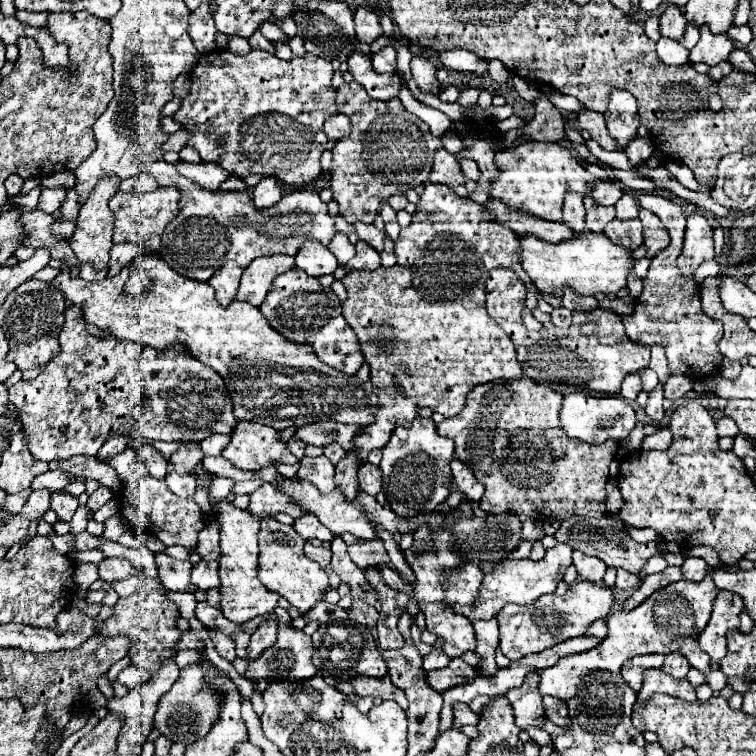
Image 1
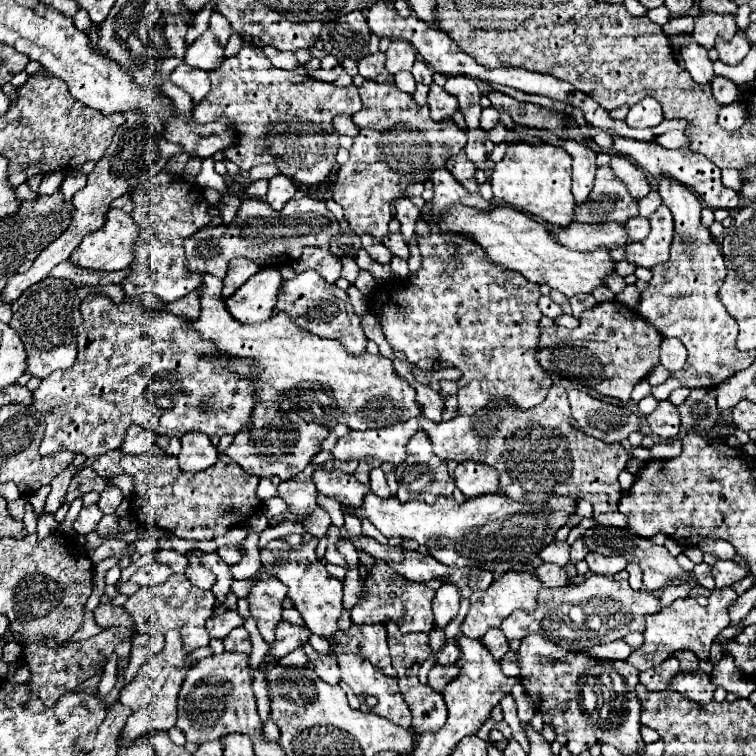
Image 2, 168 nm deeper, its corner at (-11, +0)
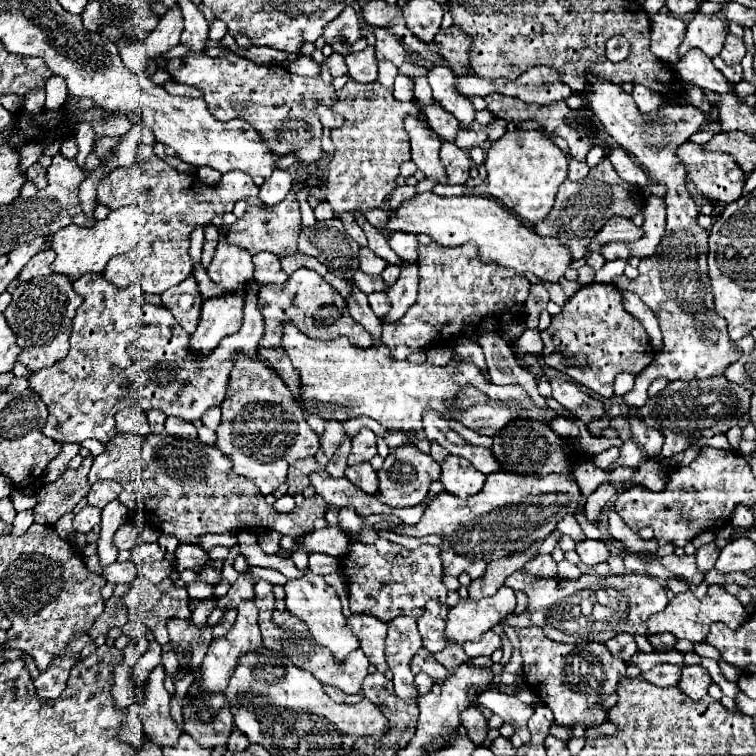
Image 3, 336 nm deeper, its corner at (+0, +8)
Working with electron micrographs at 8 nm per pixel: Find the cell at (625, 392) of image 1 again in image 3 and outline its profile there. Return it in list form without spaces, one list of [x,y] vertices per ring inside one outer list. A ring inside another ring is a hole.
[[[621,372],[621,374],[615,378],[615,394],[621,396],[621,394],[629,392],[629,390],[633,388],[633,382],[635,382],[635,376],[633,376],[633,374]]]

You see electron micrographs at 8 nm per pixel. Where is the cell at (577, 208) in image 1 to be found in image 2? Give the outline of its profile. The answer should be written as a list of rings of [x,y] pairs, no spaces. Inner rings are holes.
[[[562,140],[560,146],[572,156],[572,194],[576,204],[584,204],[594,188],[596,152],[574,140]]]

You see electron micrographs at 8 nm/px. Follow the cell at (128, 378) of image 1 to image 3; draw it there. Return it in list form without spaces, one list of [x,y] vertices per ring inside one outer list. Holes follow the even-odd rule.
[[[85,274],[77,282],[73,282],[73,290],[83,296],[83,304],[79,306],[73,328],[71,328],[71,348],[69,354],[57,364],[37,370],[29,376],[29,386],[41,396],[41,400],[49,408],[49,418],[43,428],[43,434],[53,438],[55,442],[77,442],[81,444],[87,438],[95,438],[107,444],[115,434],[115,414],[127,406],[141,406],[145,412],[157,408],[167,416],[179,416],[183,420],[199,420],[209,408],[219,406],[225,398],[229,372],[233,368],[233,354],[243,352],[247,356],[257,358],[257,342],[263,336],[263,316],[257,308],[259,284],[251,282],[247,286],[245,302],[243,302],[243,324],[237,334],[227,336],[215,352],[209,356],[193,356],[187,352],[189,334],[177,324],[173,314],[163,306],[153,306],[145,300],[145,292],[139,284],[131,284],[125,288],[117,288],[103,278],[103,274]]]

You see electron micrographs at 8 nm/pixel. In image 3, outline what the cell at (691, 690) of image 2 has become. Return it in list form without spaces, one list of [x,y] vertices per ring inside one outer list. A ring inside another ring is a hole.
[[[683,666],[683,676],[677,688],[693,700],[701,700],[711,684],[711,676],[703,666]]]

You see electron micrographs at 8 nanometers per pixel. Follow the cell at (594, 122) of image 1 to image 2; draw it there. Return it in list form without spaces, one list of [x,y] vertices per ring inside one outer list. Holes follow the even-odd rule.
[[[606,130],[610,136],[612,136],[612,150],[616,150],[618,154],[622,156],[628,156],[630,160],[636,162],[638,168],[642,168],[644,172],[648,174],[654,174],[654,176],[668,176],[668,178],[674,178],[682,184],[686,184],[688,188],[694,188],[694,192],[706,202],[706,206],[710,208],[736,208],[740,206],[740,196],[736,190],[730,190],[722,184],[720,180],[720,168],[714,166],[706,156],[700,156],[700,154],[694,154],[690,152],[688,148],[678,148],[678,150],[666,150],[662,148],[660,144],[656,142],[638,142],[638,140],[632,140],[632,138],[624,138],[624,136],[618,136],[618,134],[612,134],[610,130]]]

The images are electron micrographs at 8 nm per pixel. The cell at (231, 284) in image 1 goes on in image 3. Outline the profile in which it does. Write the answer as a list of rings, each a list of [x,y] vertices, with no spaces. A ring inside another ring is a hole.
[[[221,240],[207,274],[215,284],[227,290],[241,290],[247,282],[253,280],[251,254]]]

